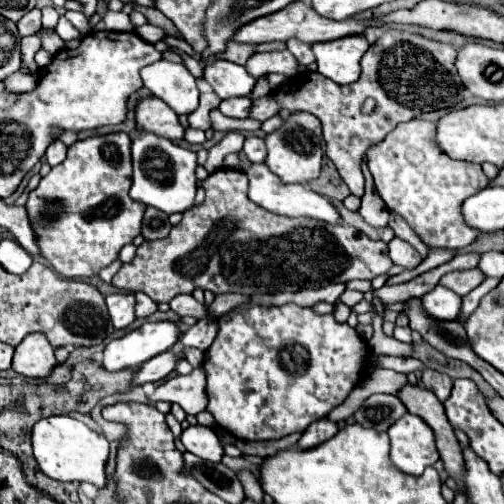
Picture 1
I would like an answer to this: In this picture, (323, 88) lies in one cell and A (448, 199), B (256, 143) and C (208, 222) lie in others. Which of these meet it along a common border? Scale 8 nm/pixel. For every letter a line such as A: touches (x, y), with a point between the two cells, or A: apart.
A: touches (387, 135)
B: apart
C: apart

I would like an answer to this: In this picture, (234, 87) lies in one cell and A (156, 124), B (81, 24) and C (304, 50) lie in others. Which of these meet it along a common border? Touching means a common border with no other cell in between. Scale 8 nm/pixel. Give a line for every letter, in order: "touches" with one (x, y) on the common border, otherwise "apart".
A: apart
B: apart
C: apart

